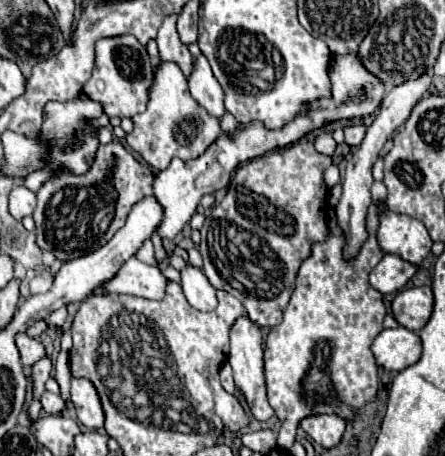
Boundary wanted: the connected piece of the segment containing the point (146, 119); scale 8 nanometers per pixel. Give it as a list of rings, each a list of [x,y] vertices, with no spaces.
[[[162,59],[156,63],[154,79],[148,89],[148,107],[142,115],[136,115],[132,121],[134,131],[126,135],[128,147],[140,153],[142,159],[158,171],[166,169],[172,157],[180,157],[184,161],[200,157],[206,151],[206,147],[214,143],[220,135],[220,121],[212,117],[198,101],[194,101],[178,63]]]

